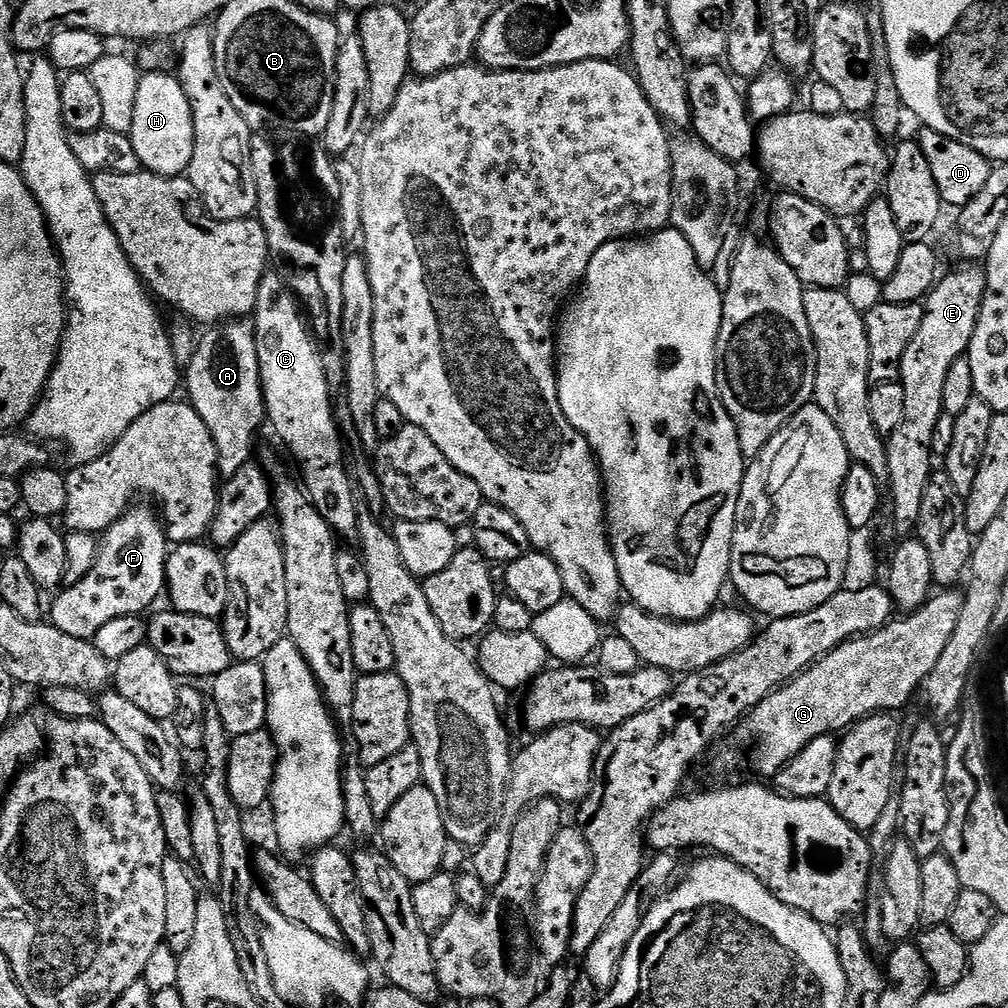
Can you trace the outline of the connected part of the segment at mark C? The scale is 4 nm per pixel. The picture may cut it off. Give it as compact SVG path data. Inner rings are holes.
M265 271L264 281L258 286L254 313L266 420L269 425L272 423L277 438L300 463L300 472L304 475L302 487L314 502L318 514L326 518L337 537L355 537L361 509L356 508L358 492L353 477L349 469L348 472L344 469L346 444L336 423L334 396L328 391L324 357L309 325L306 320L304 325L300 317L300 308L287 282L272 271Z

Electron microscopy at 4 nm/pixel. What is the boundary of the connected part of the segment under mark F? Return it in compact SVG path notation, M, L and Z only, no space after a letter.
M139 506L129 508L123 518L104 531L99 541L94 570L90 570L78 586L64 588L52 604L50 623L62 630L62 634L70 634L70 638L95 641L98 630L102 630L106 622L147 613L166 588L164 567L168 561L170 541L153 509L151 512Z

